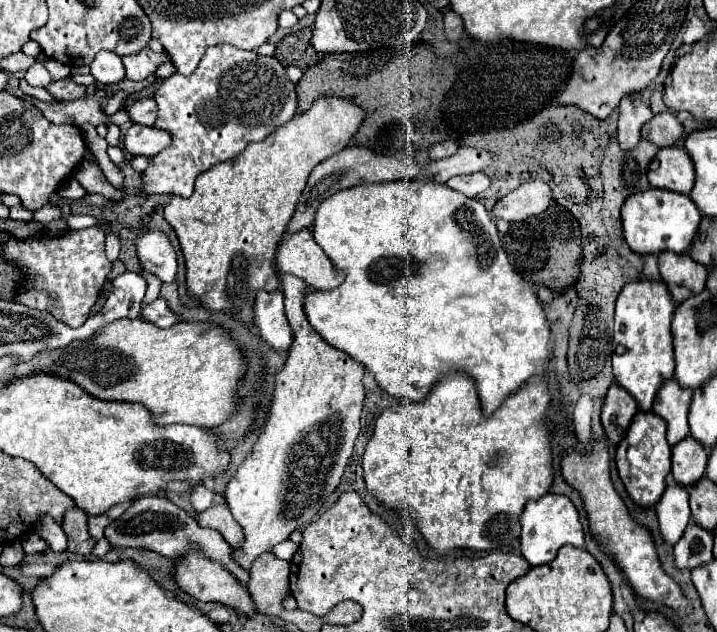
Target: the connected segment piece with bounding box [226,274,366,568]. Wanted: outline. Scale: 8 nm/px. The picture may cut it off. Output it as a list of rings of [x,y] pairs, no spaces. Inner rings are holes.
[[[282,276],[282,292],[286,304],[286,316],[294,332],[294,342],[288,350],[288,360],[282,372],[276,374],[276,390],[274,404],[270,408],[268,422],[260,434],[260,440],[254,446],[250,458],[238,468],[236,476],[228,482],[226,504],[236,518],[236,522],[244,528],[246,542],[240,550],[234,550],[234,558],[242,568],[250,568],[254,558],[266,550],[272,550],[278,542],[286,540],[294,530],[304,528],[310,520],[314,520],[328,496],[340,484],[344,468],[352,456],[356,436],[360,432],[360,414],[364,406],[364,366],[354,362],[354,358],[342,354],[340,350],[332,350],[326,346],[302,314],[302,294],[306,292],[306,284],[294,276]]]

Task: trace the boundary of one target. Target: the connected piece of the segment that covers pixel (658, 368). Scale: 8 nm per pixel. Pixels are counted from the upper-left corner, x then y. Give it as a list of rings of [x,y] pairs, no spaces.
[[[648,280],[626,284],[616,302],[612,342],[614,346],[626,346],[628,352],[626,356],[612,356],[612,370],[616,384],[636,400],[642,412],[650,412],[660,386],[674,378],[674,344],[670,326],[674,308],[668,288],[662,282]]]

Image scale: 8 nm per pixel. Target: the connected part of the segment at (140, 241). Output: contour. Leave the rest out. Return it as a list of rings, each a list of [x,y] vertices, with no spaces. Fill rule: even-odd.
[[[150,230],[144,236],[134,238],[136,242],[136,254],[140,260],[140,266],[158,276],[162,282],[174,282],[176,278],[176,252],[170,244],[170,240],[158,232]]]

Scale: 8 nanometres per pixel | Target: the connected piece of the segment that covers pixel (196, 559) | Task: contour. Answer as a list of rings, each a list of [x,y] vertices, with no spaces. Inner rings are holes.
[[[190,552],[186,558],[182,558],[178,564],[176,564],[176,582],[180,588],[184,588],[190,596],[202,600],[202,602],[222,602],[226,606],[232,606],[236,608],[238,612],[250,616],[254,614],[254,604],[250,602],[250,594],[248,590],[238,584],[238,580],[234,580],[228,570],[224,570],[222,566],[218,566],[216,562],[210,562],[206,560],[200,552]]]

